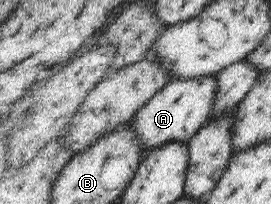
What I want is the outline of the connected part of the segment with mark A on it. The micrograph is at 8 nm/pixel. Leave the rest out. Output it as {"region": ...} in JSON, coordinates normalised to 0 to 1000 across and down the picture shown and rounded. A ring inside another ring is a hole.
{"region":[[[793,363],[616,402],[491,574],[483,603],[535,730],[646,691],[697,696],[771,593],[804,441]]]}

